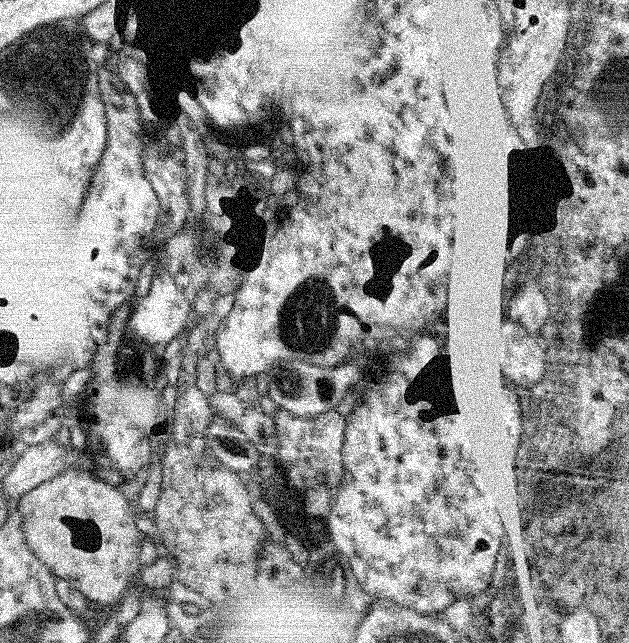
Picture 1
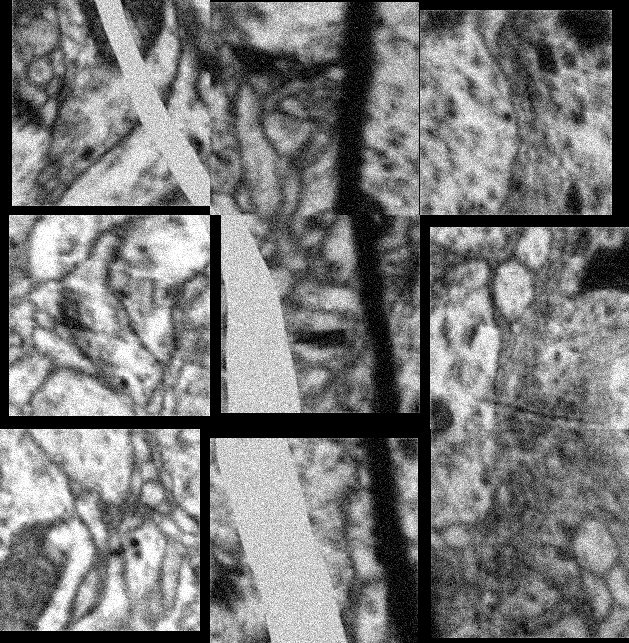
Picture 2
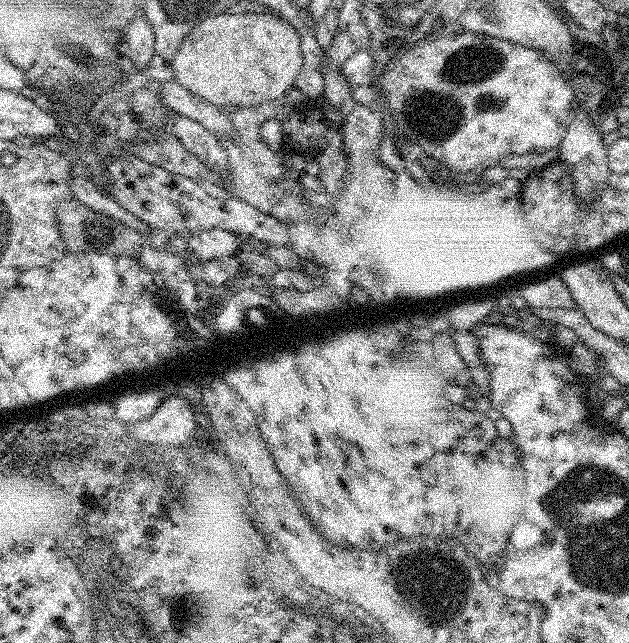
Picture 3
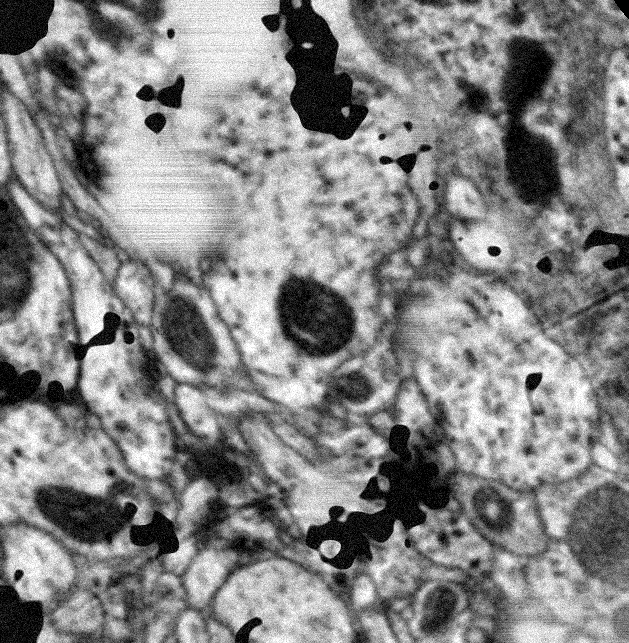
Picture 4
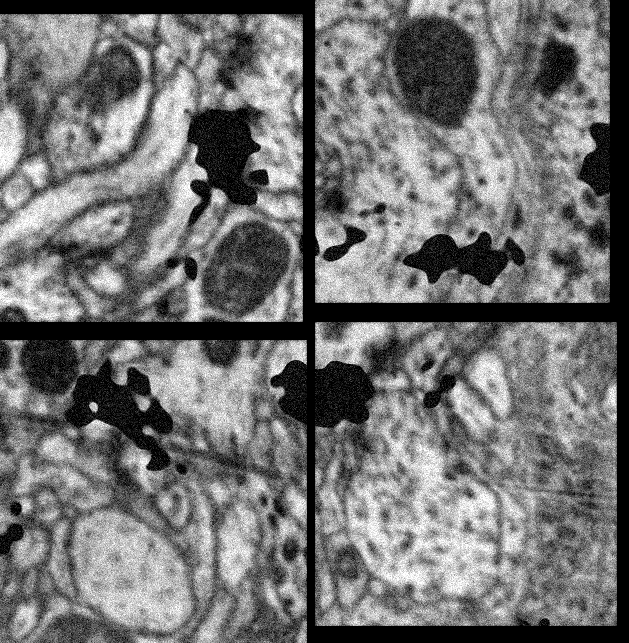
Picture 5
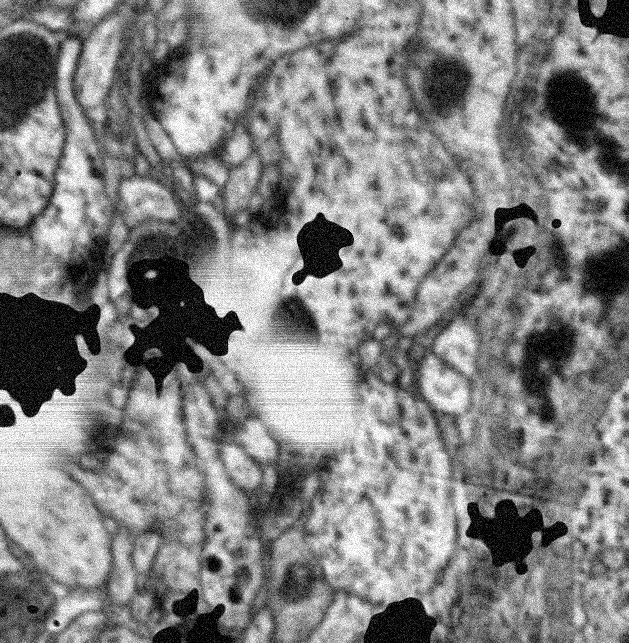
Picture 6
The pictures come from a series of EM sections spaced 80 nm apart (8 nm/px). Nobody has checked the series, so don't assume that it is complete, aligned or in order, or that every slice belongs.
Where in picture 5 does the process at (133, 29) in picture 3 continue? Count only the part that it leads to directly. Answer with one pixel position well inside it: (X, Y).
(208, 640)

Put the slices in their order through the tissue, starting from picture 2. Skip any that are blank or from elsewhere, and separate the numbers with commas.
2, 1, 4, 6, 3, 5

